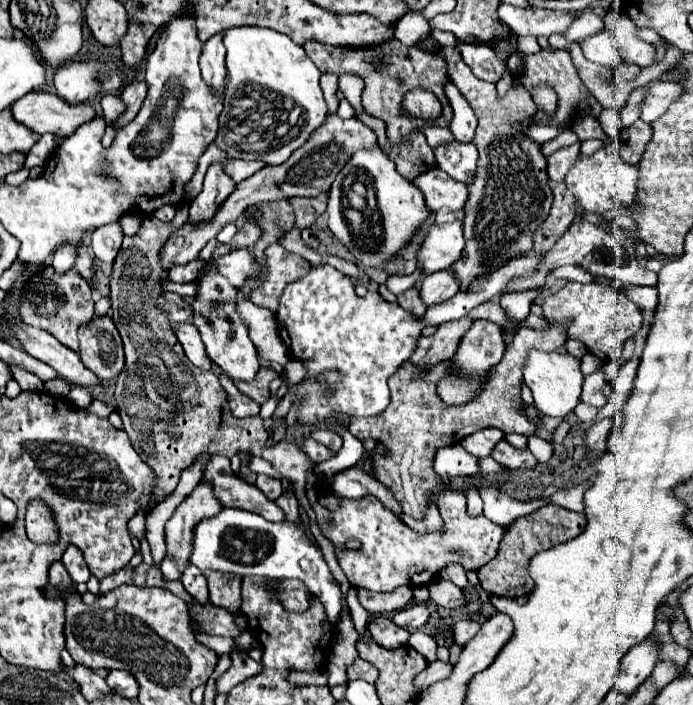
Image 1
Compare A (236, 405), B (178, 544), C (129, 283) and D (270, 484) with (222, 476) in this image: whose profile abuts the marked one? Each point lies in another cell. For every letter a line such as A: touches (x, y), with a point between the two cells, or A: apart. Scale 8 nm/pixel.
A: apart
B: touches (213, 492)
C: touches (220, 454)
D: touches (264, 493)

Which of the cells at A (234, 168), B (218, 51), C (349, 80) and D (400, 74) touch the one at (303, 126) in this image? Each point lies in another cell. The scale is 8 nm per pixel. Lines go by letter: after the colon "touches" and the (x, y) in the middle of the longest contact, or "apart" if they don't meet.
A: touches (247, 160)
B: touches (224, 60)
C: apart
D: touches (311, 60)

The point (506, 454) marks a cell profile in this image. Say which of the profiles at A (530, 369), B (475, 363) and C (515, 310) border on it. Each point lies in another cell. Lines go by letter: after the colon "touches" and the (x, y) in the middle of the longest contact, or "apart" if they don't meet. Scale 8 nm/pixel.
A: apart
B: apart
C: apart

